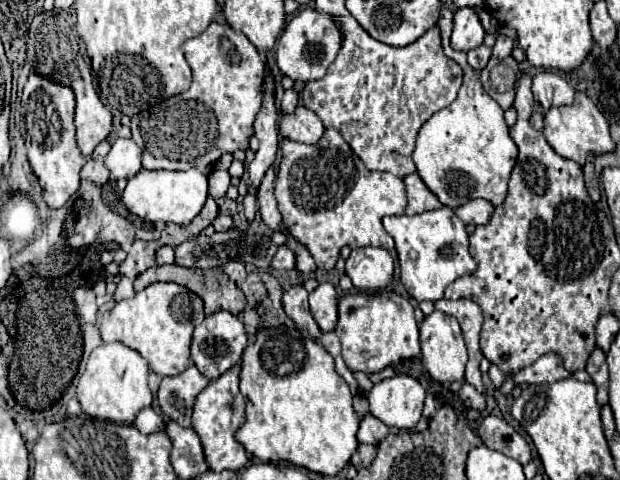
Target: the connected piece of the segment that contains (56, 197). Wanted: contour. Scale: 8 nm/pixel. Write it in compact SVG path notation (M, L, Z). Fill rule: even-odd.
M33 71L23 87L21 113L25 117L25 129L29 135L27 157L29 157L33 173L39 179L43 201L53 209L63 207L65 201L79 189L79 171L87 161L75 143L73 89Z

